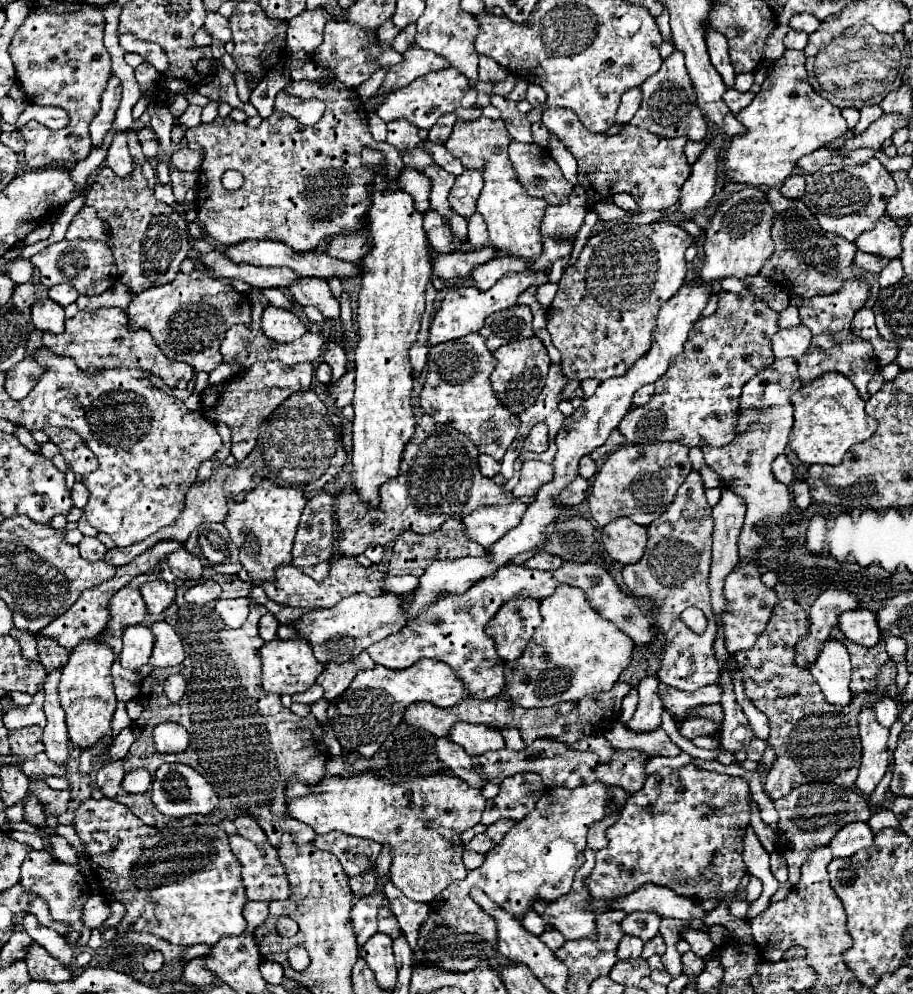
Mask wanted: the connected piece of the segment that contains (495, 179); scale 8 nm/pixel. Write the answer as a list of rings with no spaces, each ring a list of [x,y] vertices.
[[[478,117],[474,121],[458,119],[452,135],[446,141],[446,149],[456,155],[466,169],[484,171],[484,189],[478,197],[478,213],[484,217],[490,233],[490,243],[508,255],[536,259],[542,253],[542,235],[540,219],[544,217],[546,203],[538,197],[530,197],[528,191],[520,185],[518,175],[508,159],[508,145],[512,137],[504,127],[504,121]]]

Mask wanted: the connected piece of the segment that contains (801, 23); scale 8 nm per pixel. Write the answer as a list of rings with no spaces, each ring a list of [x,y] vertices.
[[[800,13],[800,15],[794,15],[790,19],[790,27],[806,31],[806,33],[814,33],[818,29],[818,25],[820,25],[820,21],[810,13]]]

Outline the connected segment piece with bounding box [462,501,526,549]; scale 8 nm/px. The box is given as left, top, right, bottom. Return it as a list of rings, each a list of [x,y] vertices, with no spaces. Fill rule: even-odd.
[[[514,501],[510,505],[500,507],[480,507],[462,519],[466,527],[466,535],[470,541],[480,543],[482,547],[492,547],[502,535],[514,529],[524,515],[526,505],[522,501]]]

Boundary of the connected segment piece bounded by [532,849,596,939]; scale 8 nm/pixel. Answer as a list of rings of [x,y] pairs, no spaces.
[[[592,849],[584,851],[584,863],[574,875],[572,889],[556,899],[556,901],[534,901],[532,909],[548,921],[548,925],[556,931],[560,931],[566,939],[582,939],[582,937],[596,937],[596,913],[586,909],[586,901],[590,899],[590,893],[586,889],[586,877],[592,871],[594,865],[594,853]]]

